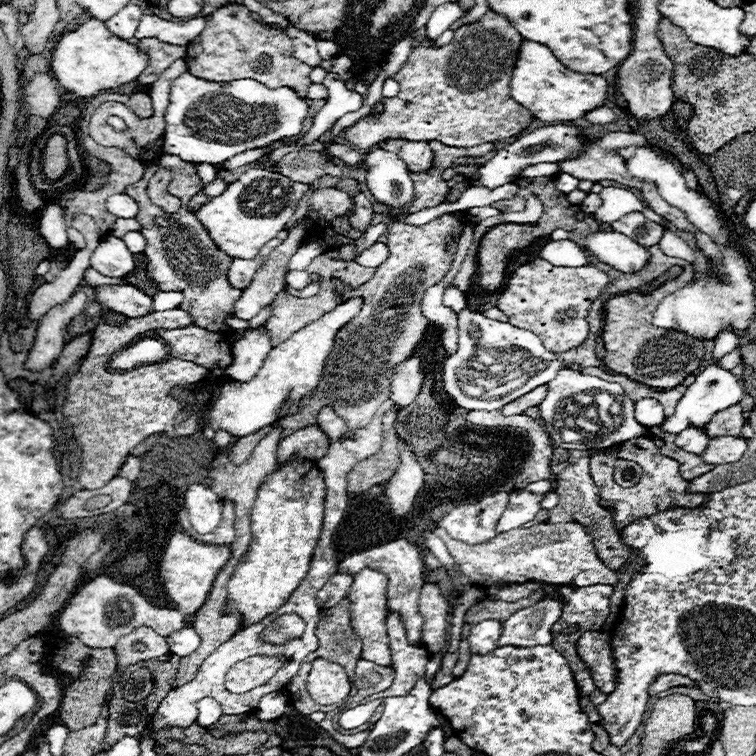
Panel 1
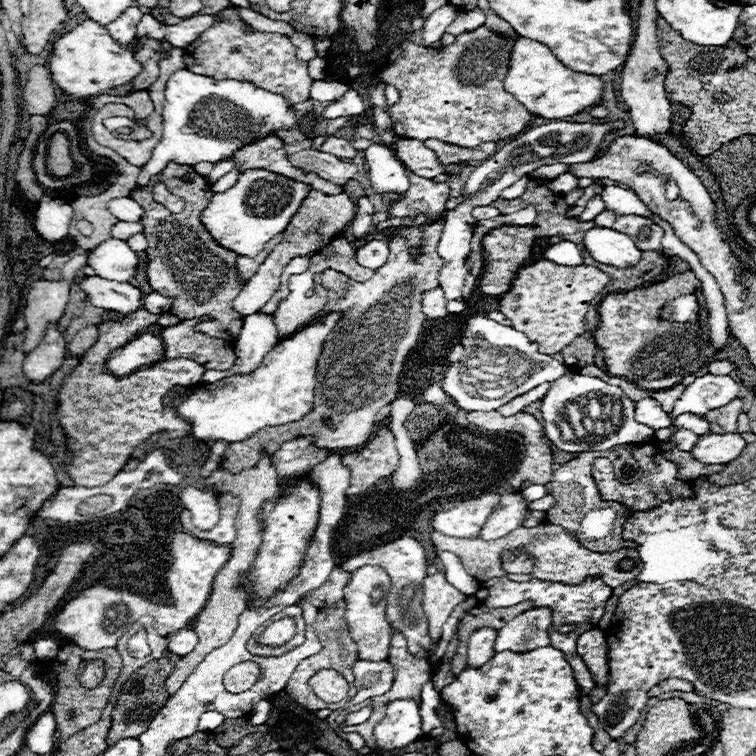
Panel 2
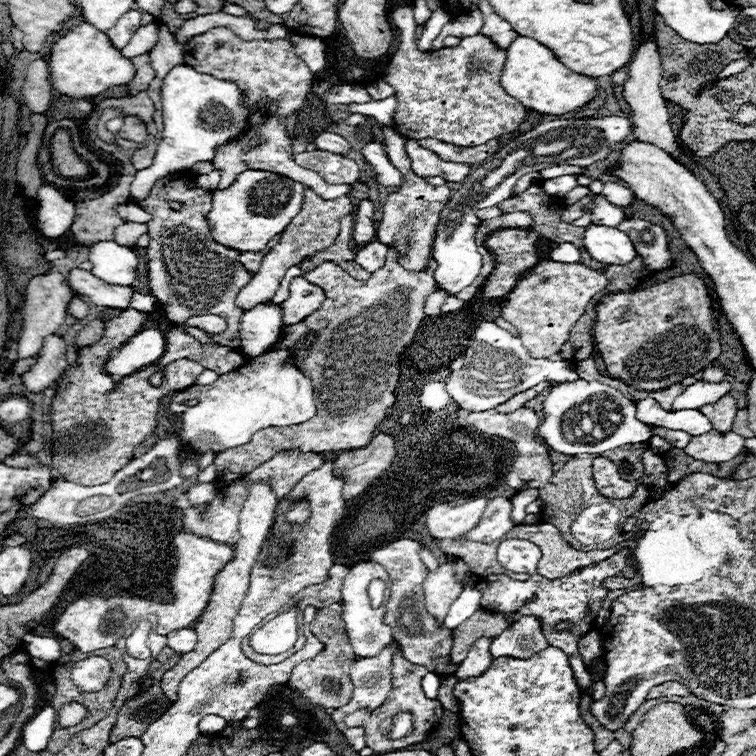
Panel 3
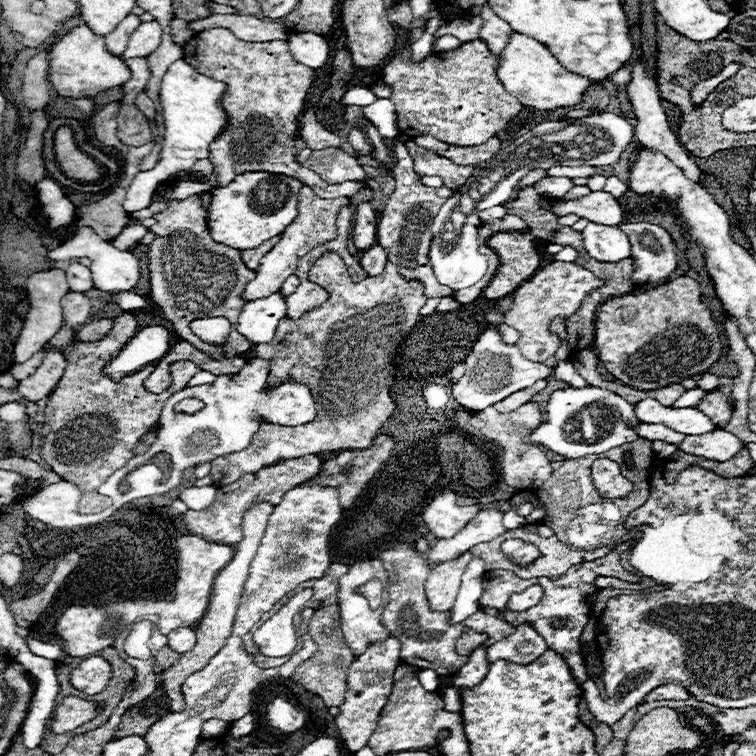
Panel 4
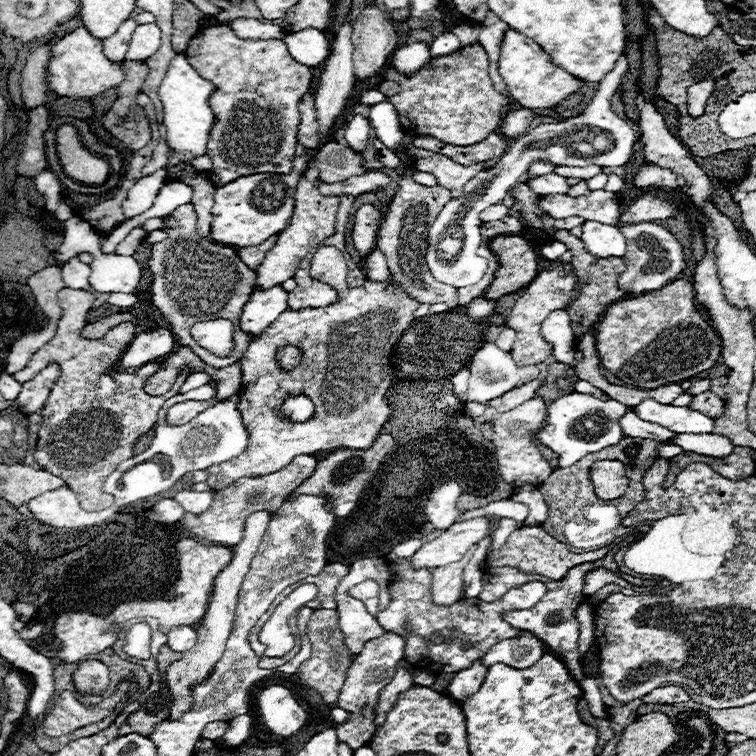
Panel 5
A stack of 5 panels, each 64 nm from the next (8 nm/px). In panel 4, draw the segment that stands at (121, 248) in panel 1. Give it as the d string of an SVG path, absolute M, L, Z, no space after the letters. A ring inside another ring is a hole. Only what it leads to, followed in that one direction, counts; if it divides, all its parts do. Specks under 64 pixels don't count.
M82 228L82 230L74 230L72 238L61 244L58 248L48 252L48 258L54 261L67 261L75 258L75 256L86 256L92 260L92 280L96 284L98 290L104 292L120 292L120 290L132 290L140 278L140 264L138 258L132 252L124 252L118 250L112 242L100 240L100 236L96 236L92 230Z

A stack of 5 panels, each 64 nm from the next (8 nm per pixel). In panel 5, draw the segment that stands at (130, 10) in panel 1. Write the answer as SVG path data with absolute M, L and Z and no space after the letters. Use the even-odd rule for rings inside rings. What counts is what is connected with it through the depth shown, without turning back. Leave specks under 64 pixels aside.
M130 18L124 24L120 24L120 28L110 38L104 40L104 54L110 60L116 60L116 62L122 62L124 60L126 50L128 50L128 44L130 44L130 36L136 30L136 26L138 24Z

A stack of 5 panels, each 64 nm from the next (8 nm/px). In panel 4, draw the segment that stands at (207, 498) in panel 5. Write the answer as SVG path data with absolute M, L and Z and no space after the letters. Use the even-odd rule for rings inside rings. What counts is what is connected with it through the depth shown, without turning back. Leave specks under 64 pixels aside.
M192 486L192 488L182 490L180 494L180 498L186 502L190 510L206 510L214 502L214 496L216 496L214 486L202 486L202 488Z

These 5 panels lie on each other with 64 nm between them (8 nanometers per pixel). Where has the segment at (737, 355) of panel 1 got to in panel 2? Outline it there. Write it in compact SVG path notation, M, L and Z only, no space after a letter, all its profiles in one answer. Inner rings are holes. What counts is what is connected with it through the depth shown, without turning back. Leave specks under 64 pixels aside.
M728 359L713 360L708 364L708 372L715 375L729 375L734 368L734 363Z

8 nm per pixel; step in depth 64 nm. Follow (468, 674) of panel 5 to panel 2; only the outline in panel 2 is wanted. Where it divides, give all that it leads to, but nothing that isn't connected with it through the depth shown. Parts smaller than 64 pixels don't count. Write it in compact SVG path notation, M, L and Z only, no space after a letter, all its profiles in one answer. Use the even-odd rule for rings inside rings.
M478 628L468 640L468 666L482 666L488 658L494 656L494 642L498 630L492 628Z

